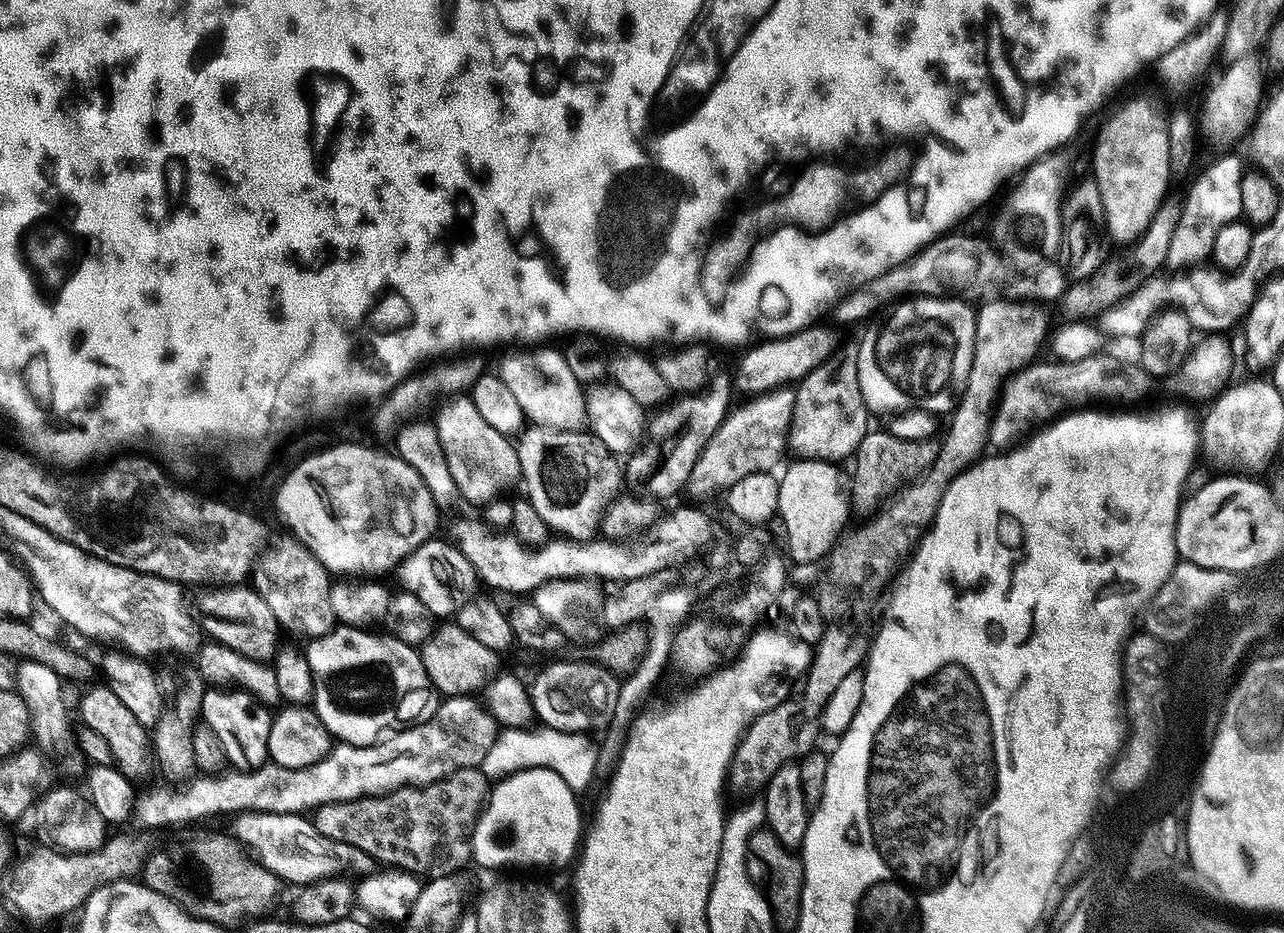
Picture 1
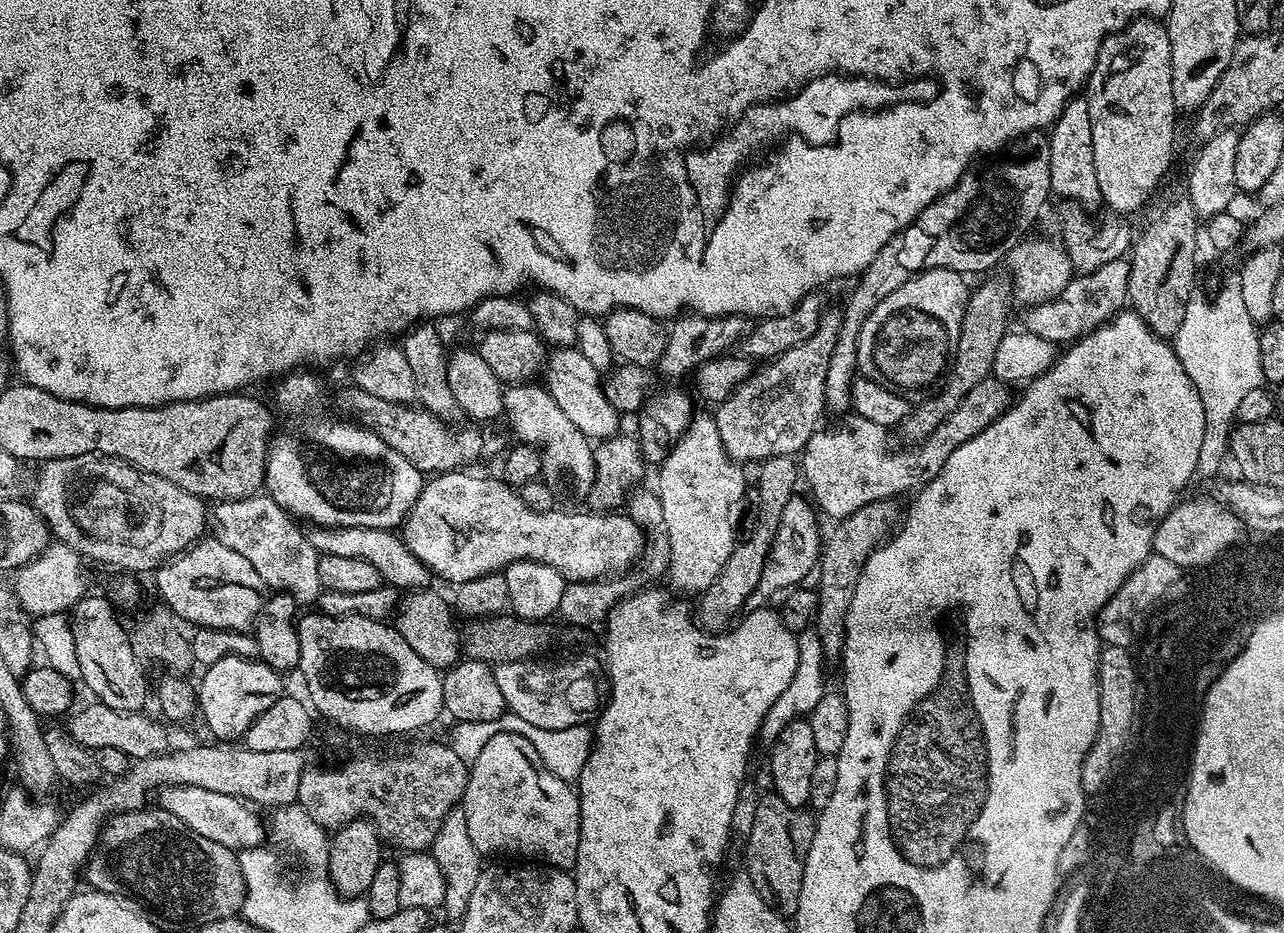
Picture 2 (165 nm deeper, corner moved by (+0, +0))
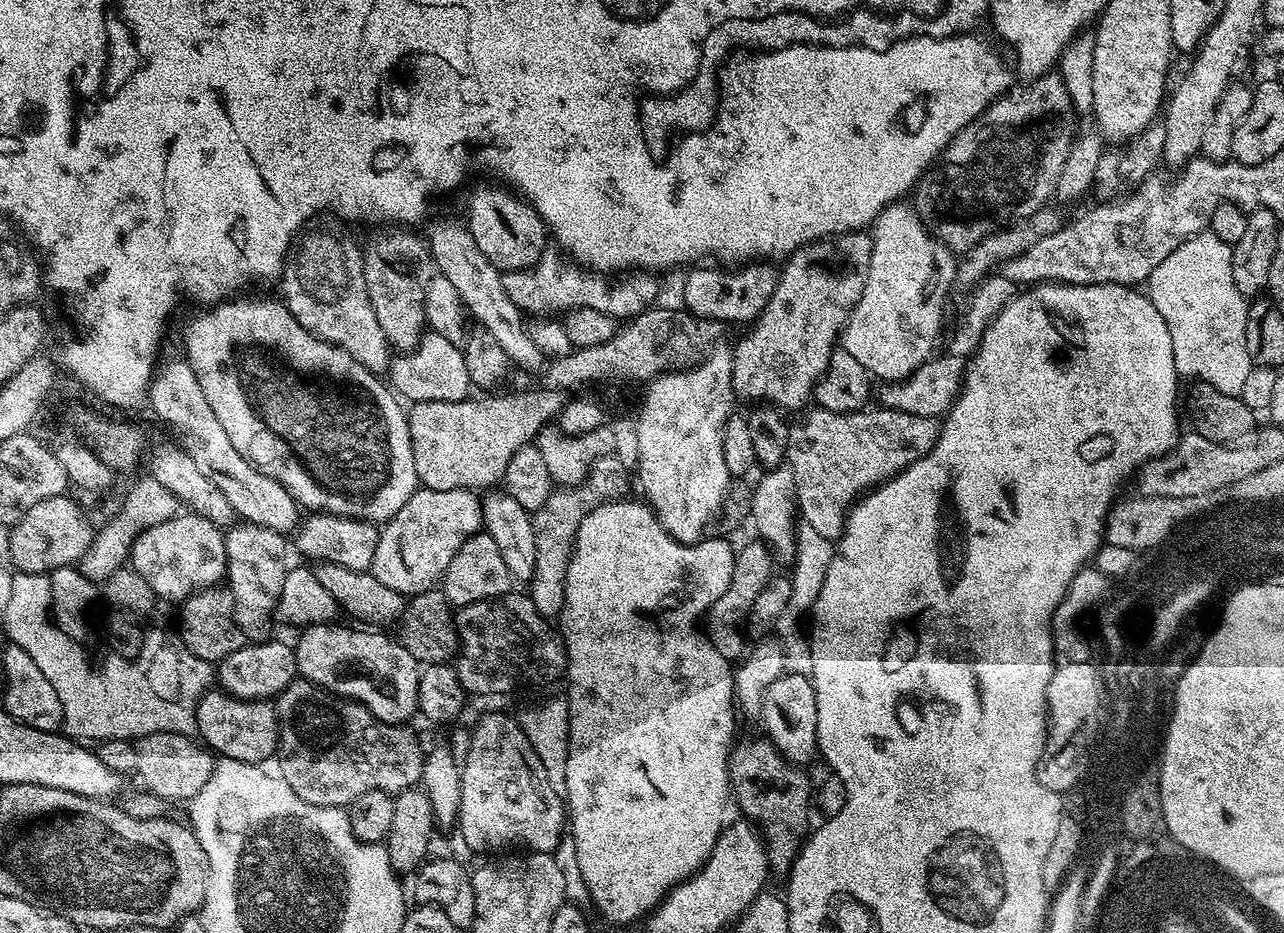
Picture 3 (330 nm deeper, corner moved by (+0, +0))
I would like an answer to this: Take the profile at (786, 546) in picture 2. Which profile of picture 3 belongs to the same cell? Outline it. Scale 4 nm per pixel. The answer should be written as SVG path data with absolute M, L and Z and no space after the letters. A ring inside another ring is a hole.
M757 543L748 544L736 552L736 565L730 586L726 586L726 594L722 594L722 598L718 598L718 602L714 602L706 613L708 640L714 646L714 650L718 650L718 654L722 654L722 658L729 662L739 661L745 655L746 636L742 629L748 619L748 611L750 606L754 606L754 598L758 598L762 586L766 586L766 582L774 575L773 553L763 543Z

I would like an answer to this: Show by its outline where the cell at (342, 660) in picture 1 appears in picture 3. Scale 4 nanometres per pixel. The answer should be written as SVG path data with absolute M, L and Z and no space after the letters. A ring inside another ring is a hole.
M329 622L309 624L303 629L299 633L300 641L294 644L297 673L327 692L357 700L383 724L403 725L412 715L417 715L420 707L418 686L421 665L412 657L410 650L400 645L399 639L392 637L391 640L380 630L352 627L356 628L343 628L340 622Z

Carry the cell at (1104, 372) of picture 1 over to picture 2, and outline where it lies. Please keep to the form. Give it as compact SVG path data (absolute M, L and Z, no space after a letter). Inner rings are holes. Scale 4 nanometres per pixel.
M989 378L978 382L970 394L962 400L958 410L938 426L926 439L915 446L904 446L901 452L891 452L887 448L889 429L874 426L866 418L855 414L843 417L841 424L833 428L817 430L812 433L808 443L802 449L802 480L808 483L812 491L811 499L821 513L833 516L833 521L845 520L854 510L870 502L890 500L900 497L902 492L919 490L938 475L942 466L970 438L982 434L999 416L1004 415L1008 405L1013 403L1013 393L1008 393L1009 385L1005 381Z

